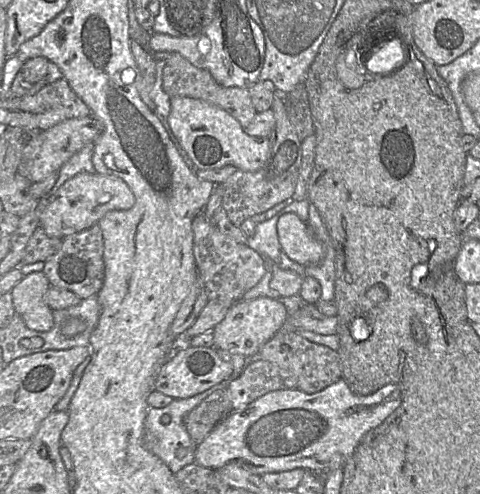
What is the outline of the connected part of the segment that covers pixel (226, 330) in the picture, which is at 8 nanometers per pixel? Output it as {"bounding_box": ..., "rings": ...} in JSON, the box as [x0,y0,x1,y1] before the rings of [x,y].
{"bounding_box":[212,297,287,358],"rings":[[[258,297],[246,301],[236,301],[228,309],[225,317],[212,330],[213,347],[246,358],[257,358],[262,346],[284,328],[287,317],[286,307],[277,299]]]}

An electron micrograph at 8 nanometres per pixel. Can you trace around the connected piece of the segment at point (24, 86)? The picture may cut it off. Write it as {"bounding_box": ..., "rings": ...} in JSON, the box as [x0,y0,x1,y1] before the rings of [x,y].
{"bounding_box":[9,56,49,97],"rings":[[[37,56],[26,60],[17,73],[9,93],[9,97],[34,95],[47,85],[49,60]]]}

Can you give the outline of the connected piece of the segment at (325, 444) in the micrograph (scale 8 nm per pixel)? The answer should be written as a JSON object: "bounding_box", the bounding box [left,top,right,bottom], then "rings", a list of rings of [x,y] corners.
{"bounding_box":[194,378,401,475],"rings":[[[342,378],[313,394],[297,388],[271,391],[248,404],[245,410],[233,411],[218,423],[195,447],[194,463],[214,470],[234,463],[257,475],[294,469],[325,474],[343,468],[362,438],[391,415],[401,401],[397,384],[389,384],[371,395],[356,395]]]}

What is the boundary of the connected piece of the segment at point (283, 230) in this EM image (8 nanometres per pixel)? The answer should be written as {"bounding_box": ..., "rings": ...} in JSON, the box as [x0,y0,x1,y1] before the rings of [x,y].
{"bounding_box":[277,214,324,265],"rings":[[[285,214],[277,223],[282,251],[292,261],[303,265],[319,265],[324,257],[323,245],[312,235],[307,223],[296,214]]]}

